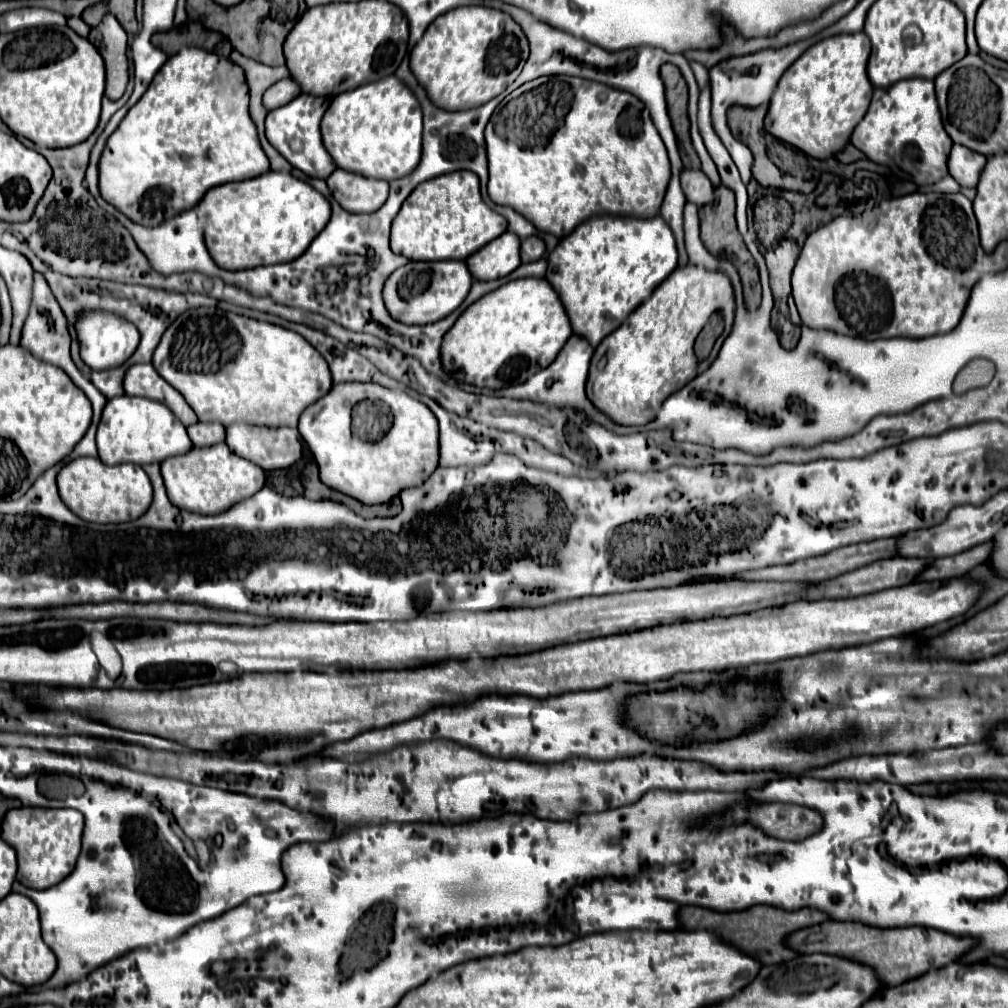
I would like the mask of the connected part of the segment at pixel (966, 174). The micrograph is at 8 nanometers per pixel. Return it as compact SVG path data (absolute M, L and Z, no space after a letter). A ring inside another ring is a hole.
M960 145L952 147L950 159L948 159L948 169L950 169L950 175L962 187L976 187L984 165L986 165L984 155L978 155L976 151L970 151Z

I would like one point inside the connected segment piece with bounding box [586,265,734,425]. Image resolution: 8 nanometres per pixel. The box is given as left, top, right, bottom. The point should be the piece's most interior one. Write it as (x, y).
(634, 369)

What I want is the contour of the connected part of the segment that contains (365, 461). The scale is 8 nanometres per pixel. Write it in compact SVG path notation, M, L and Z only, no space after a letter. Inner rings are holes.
M378 383L334 385L326 397L318 399L302 413L298 431L320 467L322 483L364 505L390 503L406 487L422 485L438 467L438 421L434 413L408 393L386 389Z

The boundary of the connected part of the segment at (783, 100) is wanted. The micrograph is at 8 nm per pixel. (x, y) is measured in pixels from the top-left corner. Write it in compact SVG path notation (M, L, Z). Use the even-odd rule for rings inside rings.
M864 33L828 37L802 53L782 75L778 87L770 99L770 113L766 115L766 129L776 139L804 151L814 159L828 159L842 151L850 143L850 135L858 121L868 111L872 99L872 83L866 75L866 63L870 57L870 41Z

